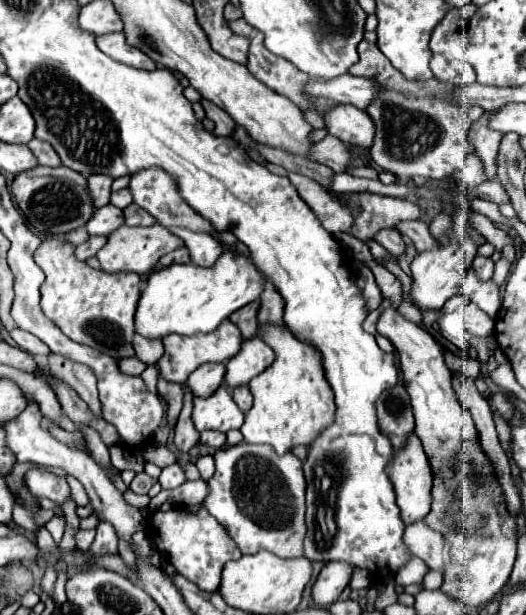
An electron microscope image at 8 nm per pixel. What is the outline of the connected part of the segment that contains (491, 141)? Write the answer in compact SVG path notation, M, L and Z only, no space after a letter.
M483 112L483 116L473 122L471 130L469 130L469 142L475 148L475 154L481 158L483 166L485 166L485 174L489 180L495 178L495 158L497 158L497 150L499 150L499 142L501 142L501 132L493 132L489 128L489 116L493 116L493 112Z

